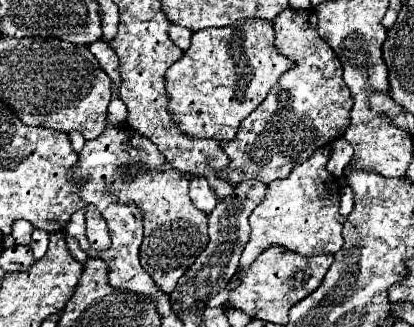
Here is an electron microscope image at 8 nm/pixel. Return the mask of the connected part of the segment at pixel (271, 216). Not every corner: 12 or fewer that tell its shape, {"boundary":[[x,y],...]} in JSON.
{"boundary":[[327,146],[269,184],[239,268],[273,244],[303,256],[343,246]]}

